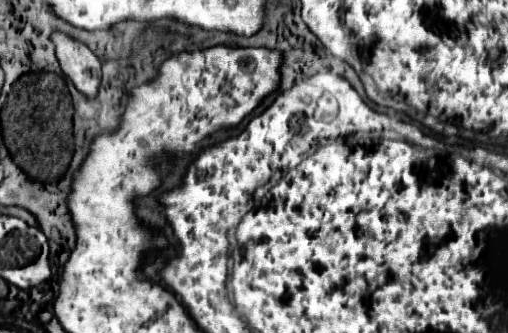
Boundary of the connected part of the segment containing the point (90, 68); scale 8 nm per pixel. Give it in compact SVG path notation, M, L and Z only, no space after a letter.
M56 33L54 43L60 67L72 79L74 87L78 87L86 97L98 95L102 83L102 61L84 43L74 43L66 35Z

